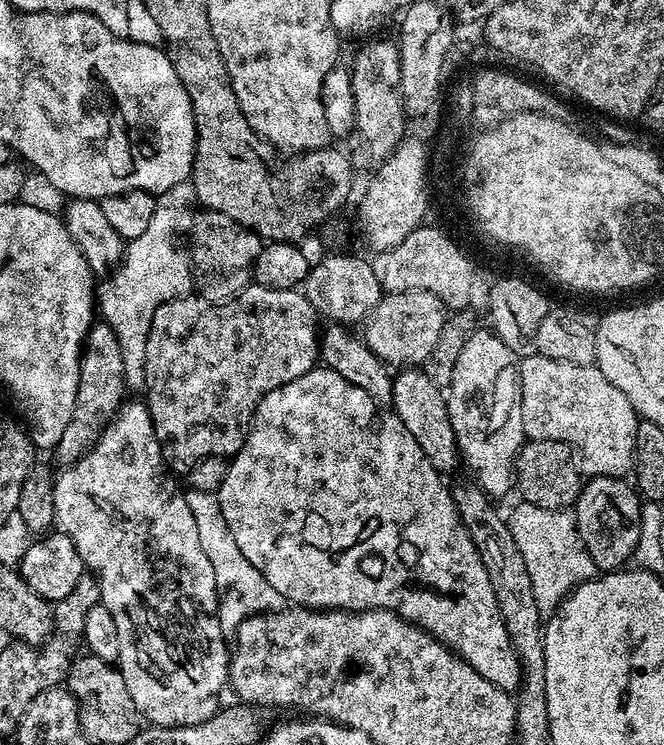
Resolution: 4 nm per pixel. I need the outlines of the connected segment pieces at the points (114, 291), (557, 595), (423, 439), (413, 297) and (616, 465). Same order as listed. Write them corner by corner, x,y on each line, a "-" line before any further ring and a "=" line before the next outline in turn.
164,206
157,207
146,231
138,234
138,238
127,241
124,259
115,265
111,275
104,278
109,280
99,281
96,290
99,315
103,323
114,330
114,338
118,338
118,346
122,350
124,387
132,394
144,391
146,338
150,334
150,322
154,322
154,312
158,310
158,306
168,304
171,300
181,300
183,296
193,295
194,292
189,249
179,248
180,227
183,224
182,213
=
517,502
512,513
507,513
506,519
510,534
514,534
514,542
518,542
518,550
526,562
526,571
530,573
534,602
538,602
541,614
551,614
586,578
585,573
572,572
571,562
560,556
560,536
556,533
558,513
542,510
542,506
=
400,370
393,379
393,400
391,409
396,416
414,434
418,446
422,446
426,458
442,474
449,474
461,463
460,448
454,438
454,426
450,426
450,414
445,393
422,370
=
414,290
413,292
389,292
381,295
378,306
362,322
362,339
370,350
384,361
388,366
420,366
426,358
430,358
430,350
434,350
434,345
438,342
438,334
442,334
442,326
446,319
446,309
444,303
434,294
426,290
=
533,354
523,357
520,366
520,405
522,426
528,440
561,440
578,453
578,467
585,477
619,476
627,477
633,471
636,458
636,435
641,417
637,416
630,398
606,382
600,369
590,364
562,362
549,356

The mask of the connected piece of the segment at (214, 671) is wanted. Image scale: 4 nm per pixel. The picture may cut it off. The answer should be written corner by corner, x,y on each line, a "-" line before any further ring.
132,398
121,403
116,411
116,417
105,426
96,444
84,455
81,460
74,461
63,469
64,473
55,477
53,486
55,523
59,531
65,532
78,546
78,554
83,558
85,565
95,572
100,582
100,603
110,610
114,623
118,625
118,667
122,678
126,682
126,690
130,690
130,698
134,698
134,706
140,711
141,717
149,725
158,728
174,728
186,724
201,724
215,716
221,707
220,691
228,684
228,661
230,659
230,644
226,641
226,634
218,618
218,590
214,582
214,566
210,566
210,558
206,558
202,550
202,541
198,538
198,526
194,526
194,514
190,511
188,497
176,485
177,477
173,475
160,449
158,438
154,434
154,422
148,413
147,403

